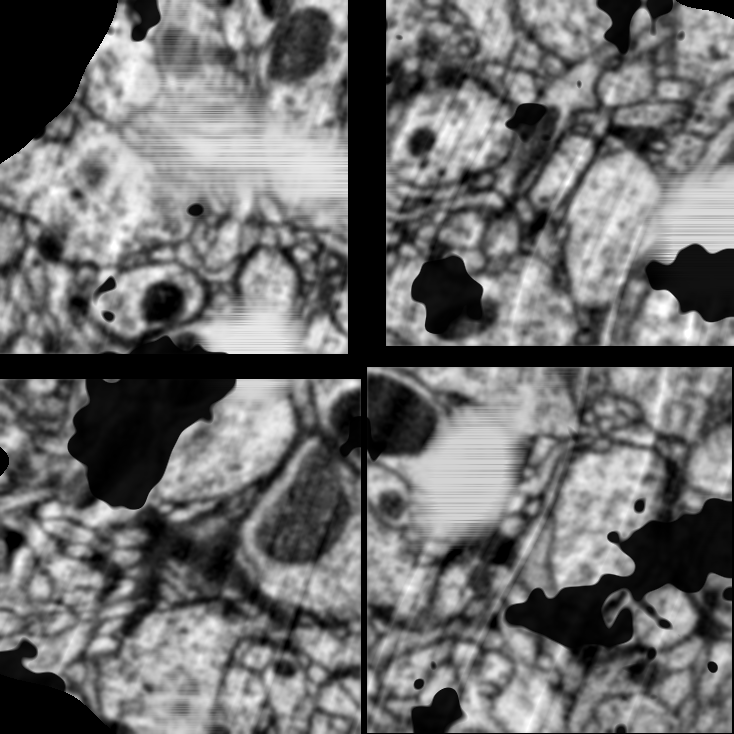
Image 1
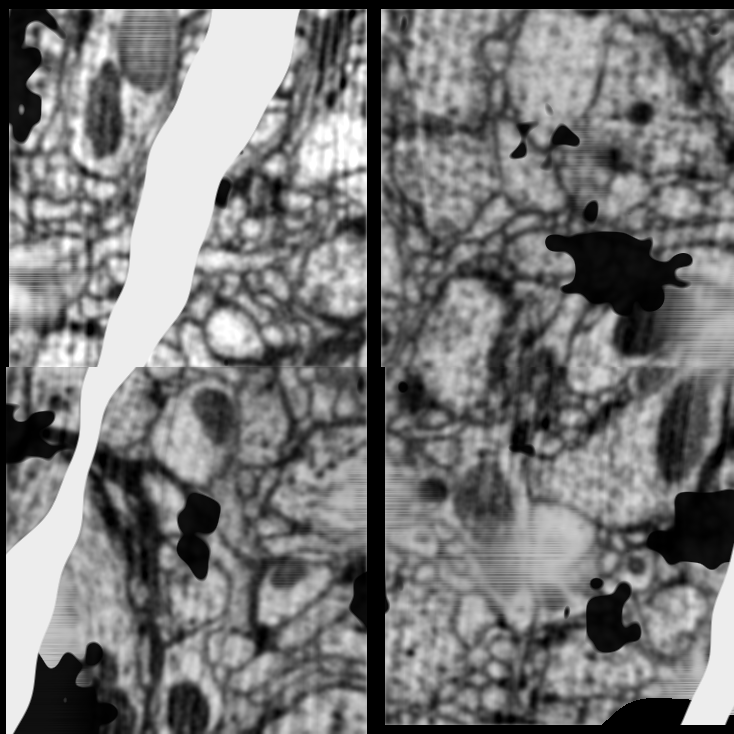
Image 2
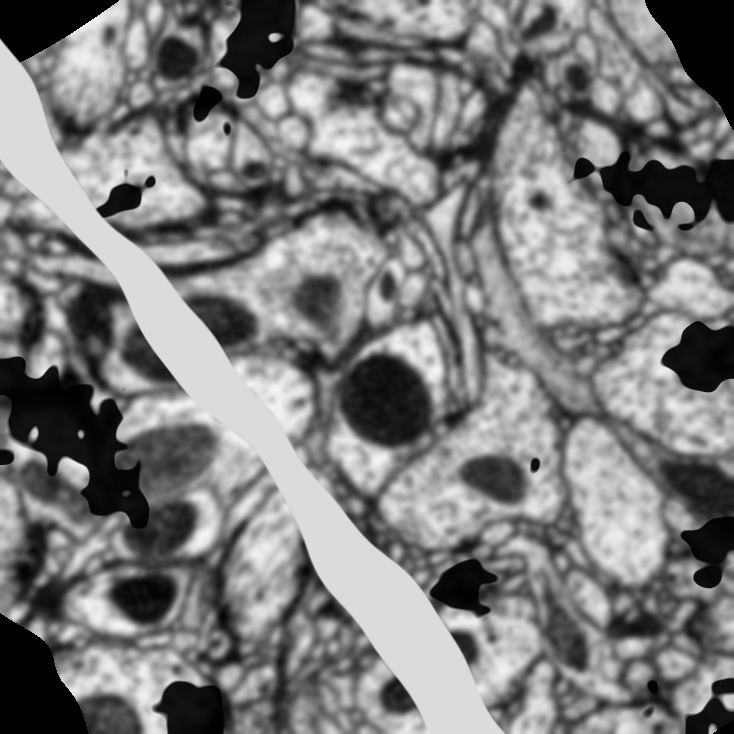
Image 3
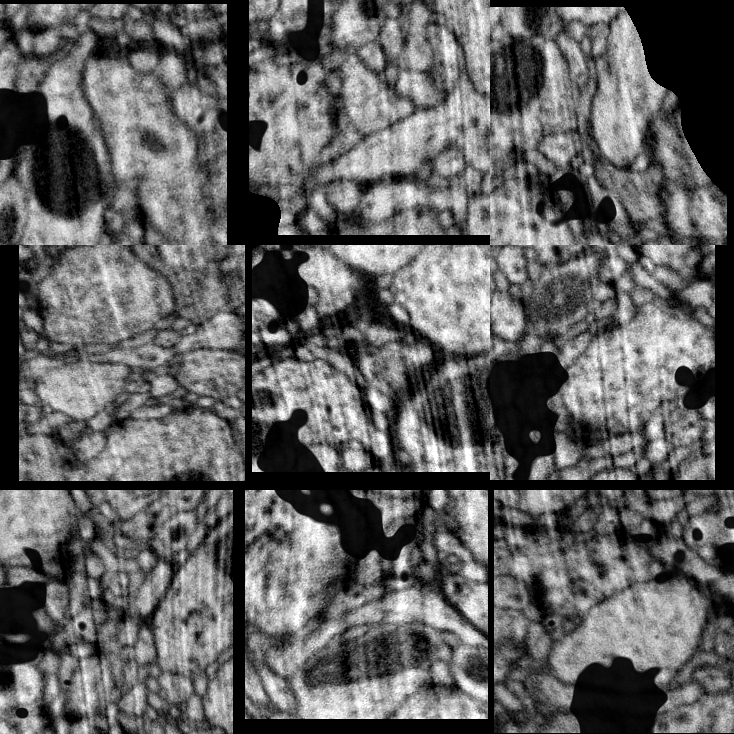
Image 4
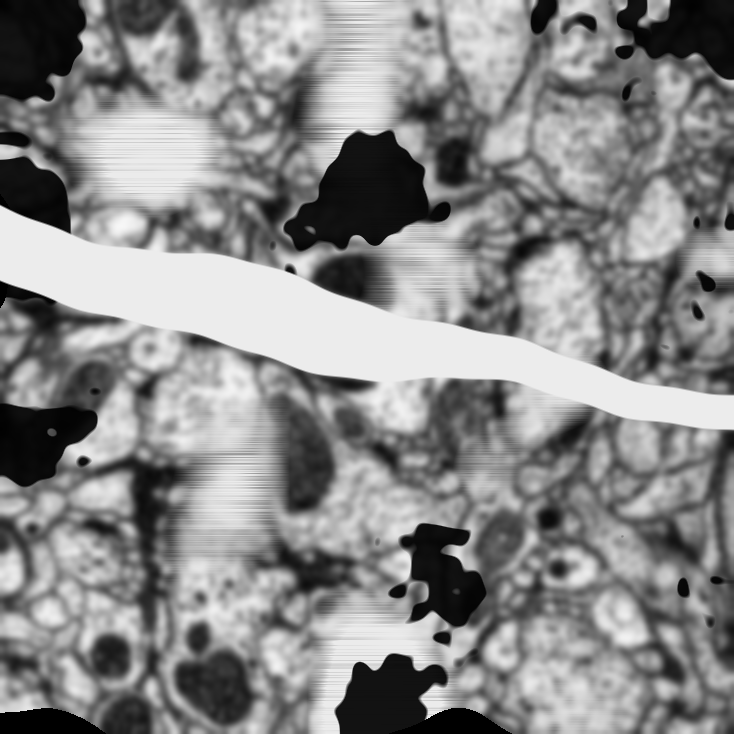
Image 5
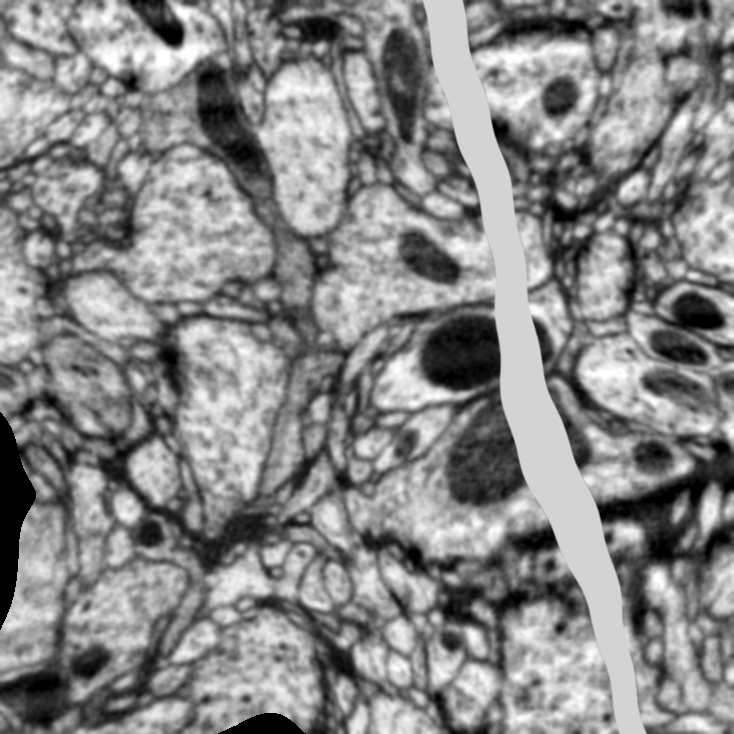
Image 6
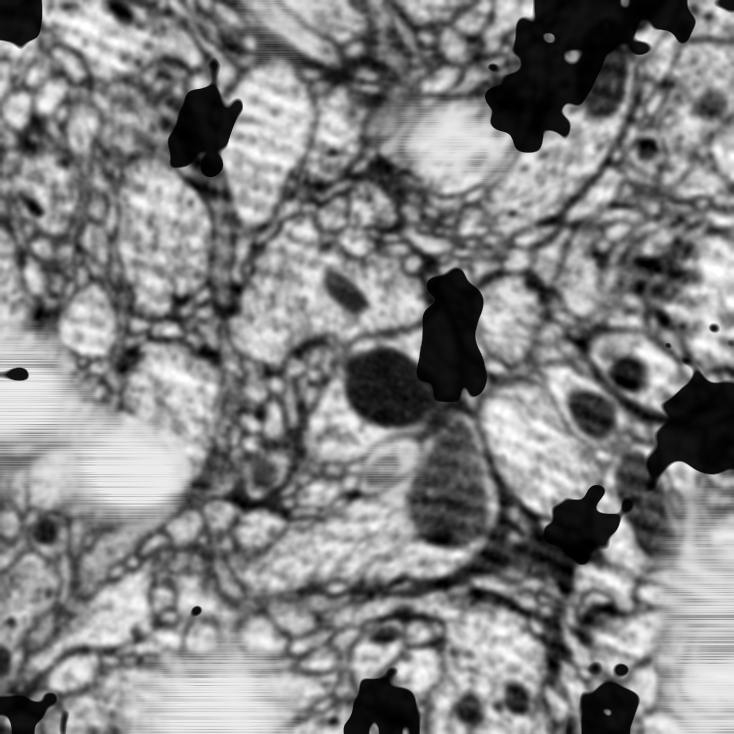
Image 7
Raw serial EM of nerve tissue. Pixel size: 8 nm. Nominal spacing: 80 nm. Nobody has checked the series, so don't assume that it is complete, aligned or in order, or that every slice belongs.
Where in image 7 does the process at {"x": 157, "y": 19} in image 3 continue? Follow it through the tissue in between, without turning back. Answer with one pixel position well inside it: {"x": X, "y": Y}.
{"x": 491, "y": 705}

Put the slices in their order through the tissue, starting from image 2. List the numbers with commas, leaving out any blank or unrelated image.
2, 5, 4, 7, 1, 6, 3

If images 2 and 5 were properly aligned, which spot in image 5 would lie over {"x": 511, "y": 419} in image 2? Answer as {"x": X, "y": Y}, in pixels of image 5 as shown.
{"x": 480, "y": 460}

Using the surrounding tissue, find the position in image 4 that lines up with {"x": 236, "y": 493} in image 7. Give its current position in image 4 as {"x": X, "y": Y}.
{"x": 549, "y": 329}

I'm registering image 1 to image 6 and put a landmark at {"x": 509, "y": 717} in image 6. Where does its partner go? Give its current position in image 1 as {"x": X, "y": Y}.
{"x": 197, "y": 705}

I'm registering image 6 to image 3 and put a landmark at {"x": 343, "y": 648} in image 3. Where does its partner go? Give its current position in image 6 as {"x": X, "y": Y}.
{"x": 571, "y": 172}

